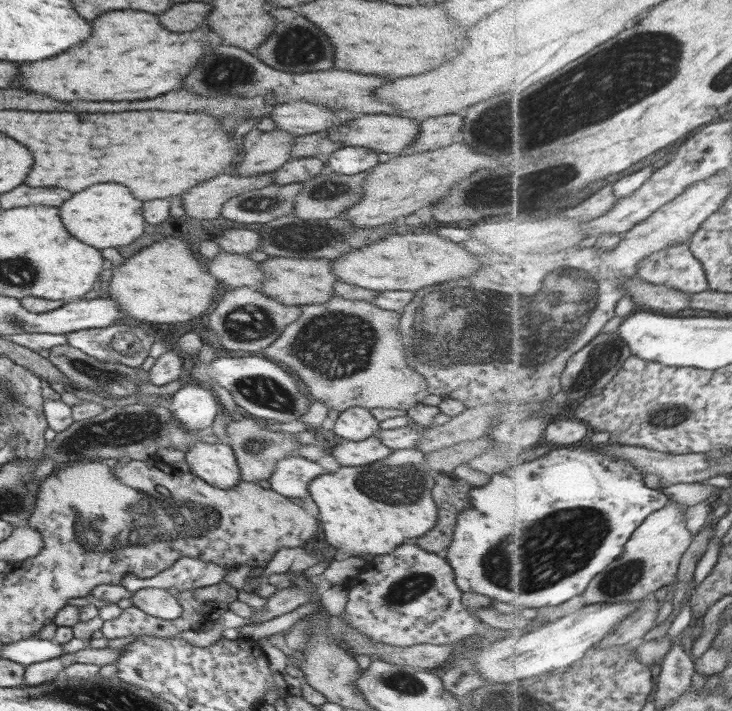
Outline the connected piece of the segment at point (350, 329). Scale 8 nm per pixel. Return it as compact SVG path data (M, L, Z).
M331 297L321 304L307 304L299 307L301 313L279 333L271 344L263 347L261 354L265 359L283 366L297 378L303 387L304 394L312 401L322 403L327 410L341 413L351 407L360 407L371 411L373 408L398 409L421 403L429 393L426 392L426 381L406 362L406 357L397 354L397 332L399 312L383 310L373 306L370 301Z

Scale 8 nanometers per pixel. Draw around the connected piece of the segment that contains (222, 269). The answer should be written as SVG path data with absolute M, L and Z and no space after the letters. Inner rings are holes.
M218 253L207 260L207 272L223 287L235 289L239 287L253 287L263 280L261 264L247 258L246 254Z

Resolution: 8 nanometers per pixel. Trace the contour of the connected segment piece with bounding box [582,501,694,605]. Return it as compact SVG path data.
M670 501L665 508L653 512L638 527L626 545L623 554L605 571L593 579L582 594L587 605L611 602L634 602L652 596L655 590L670 584L679 570L679 562L694 543L694 535L687 528L687 504Z

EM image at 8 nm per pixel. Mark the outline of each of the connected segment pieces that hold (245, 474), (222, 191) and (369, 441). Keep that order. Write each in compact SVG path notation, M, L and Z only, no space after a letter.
M251 417L235 419L225 426L225 433L229 437L229 446L232 449L241 481L251 483L267 481L273 473L275 462L295 455L298 448L301 447L294 440L292 434L271 432L261 428L262 425L265 425L264 421L258 421Z
M273 172L253 174L251 176L235 176L219 174L211 180L199 182L187 192L183 192L181 204L183 212L195 220L213 220L220 216L219 209L227 199L245 192L259 190L273 182Z
M372 435L361 441L344 440L341 444L328 449L341 467L363 466L385 459L393 450L383 447Z

